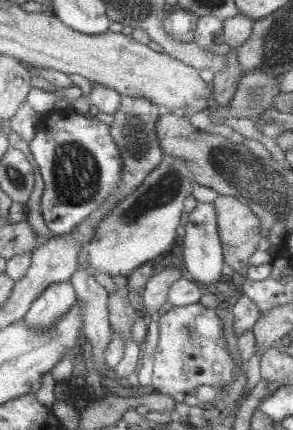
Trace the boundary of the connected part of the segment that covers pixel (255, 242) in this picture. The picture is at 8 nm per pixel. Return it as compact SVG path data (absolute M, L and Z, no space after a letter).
M220 195L215 201L224 261L232 272L244 272L248 259L263 247L260 218L243 200Z

